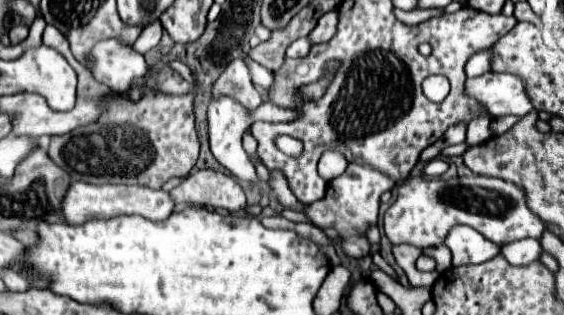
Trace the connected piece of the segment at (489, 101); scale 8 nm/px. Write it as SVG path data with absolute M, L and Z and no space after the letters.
M484 73L466 81L466 95L482 103L492 117L518 115L524 117L532 111L524 83L508 73Z

